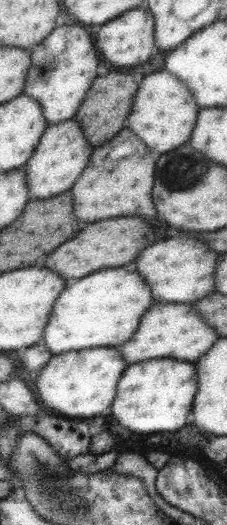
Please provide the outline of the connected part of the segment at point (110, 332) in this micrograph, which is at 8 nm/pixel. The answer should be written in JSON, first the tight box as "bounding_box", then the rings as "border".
{"bounding_box":[42,263,154,355],"border":[[[136,263],[100,269],[74,281],[68,279],[66,289],[52,306],[42,342],[52,355],[90,347],[117,348],[132,338],[142,315],[154,303],[150,285],[136,271]]]}

